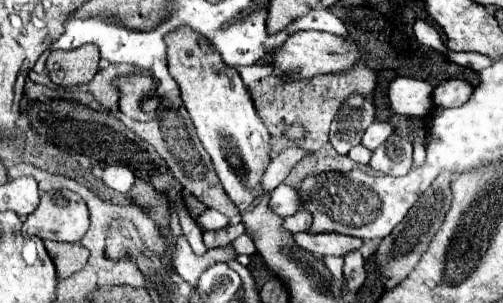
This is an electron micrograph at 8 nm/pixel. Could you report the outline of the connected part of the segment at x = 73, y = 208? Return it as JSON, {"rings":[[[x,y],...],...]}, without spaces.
{"rings":[[[50,190],[40,196],[40,206],[24,220],[22,234],[42,240],[78,242],[88,230],[88,208],[70,190]]]}

